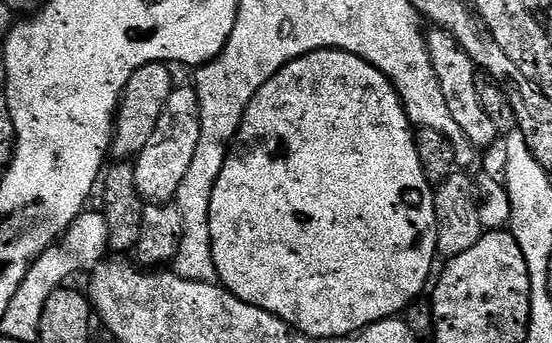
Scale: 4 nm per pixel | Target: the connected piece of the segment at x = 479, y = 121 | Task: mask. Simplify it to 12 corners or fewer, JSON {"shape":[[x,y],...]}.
{"shape":[[446,30],[427,34],[443,101],[474,150],[498,145],[477,65]]}

